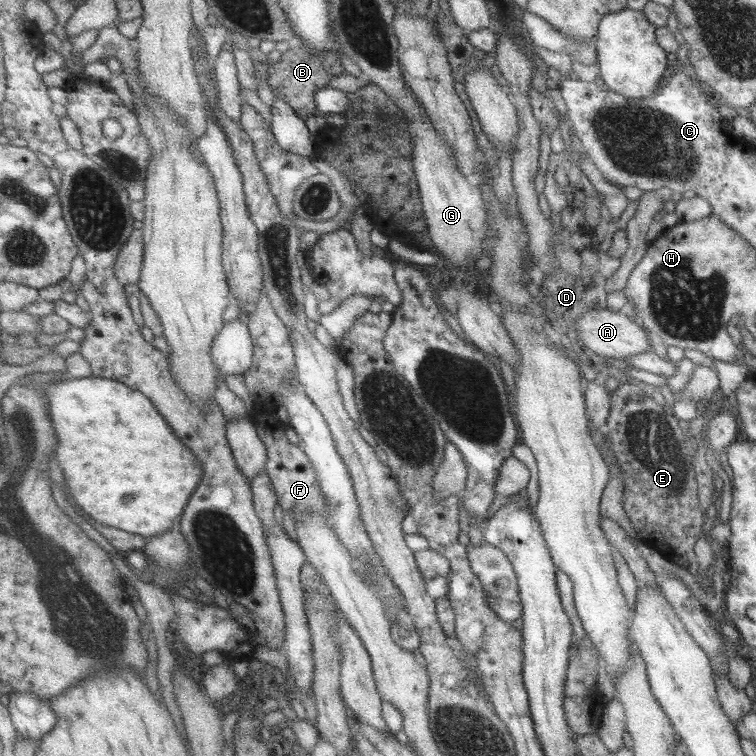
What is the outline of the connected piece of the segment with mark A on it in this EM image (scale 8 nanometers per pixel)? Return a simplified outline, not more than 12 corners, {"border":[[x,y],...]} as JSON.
{"border":[[607,309],[575,319],[578,338],[599,357],[652,350],[627,315]]}

